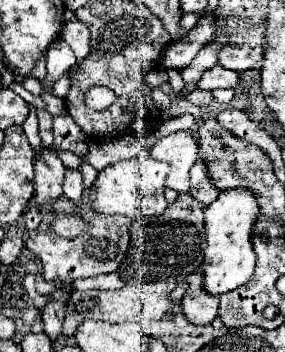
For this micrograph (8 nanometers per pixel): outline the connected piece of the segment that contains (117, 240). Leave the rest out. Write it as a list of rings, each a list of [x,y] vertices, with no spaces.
[[[91,187],[83,191],[83,203],[75,207],[77,213],[85,217],[89,225],[81,235],[77,235],[75,239],[59,237],[55,235],[55,231],[51,231],[49,221],[43,219],[43,223],[37,229],[37,237],[31,237],[27,241],[27,249],[33,251],[43,261],[43,277],[47,281],[71,285],[75,279],[113,273],[117,271],[117,267],[123,263],[127,255],[127,247],[131,243],[131,237],[129,237],[131,221],[119,215],[95,215],[95,211],[91,211],[91,205],[87,205],[87,195],[91,195]]]

